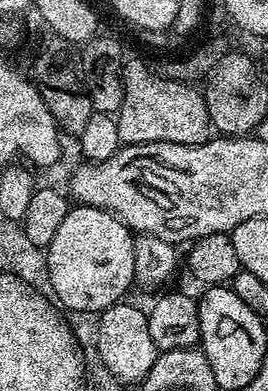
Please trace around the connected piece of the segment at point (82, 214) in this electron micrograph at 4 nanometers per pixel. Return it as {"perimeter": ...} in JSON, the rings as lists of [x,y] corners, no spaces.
{"perimeter":[[[71,207],[68,218],[56,230],[56,238],[44,249],[53,299],[70,312],[95,314],[119,303],[134,284],[134,237],[135,233],[111,212],[102,208]]]}

